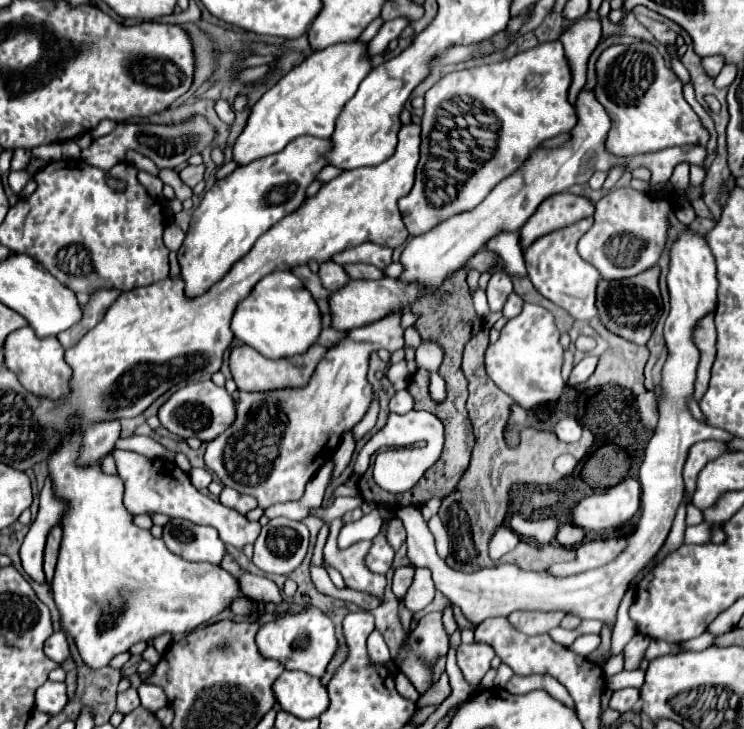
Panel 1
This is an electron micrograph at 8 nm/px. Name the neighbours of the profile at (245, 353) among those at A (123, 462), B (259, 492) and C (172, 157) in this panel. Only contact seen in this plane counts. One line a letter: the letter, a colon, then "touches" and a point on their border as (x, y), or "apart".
A: apart
B: touches (288, 386)
C: apart

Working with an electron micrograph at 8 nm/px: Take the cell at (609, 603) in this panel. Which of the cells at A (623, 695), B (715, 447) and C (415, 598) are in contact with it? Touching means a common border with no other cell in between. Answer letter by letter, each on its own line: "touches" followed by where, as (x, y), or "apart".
A: apart
B: touches (687, 456)
C: touches (430, 573)

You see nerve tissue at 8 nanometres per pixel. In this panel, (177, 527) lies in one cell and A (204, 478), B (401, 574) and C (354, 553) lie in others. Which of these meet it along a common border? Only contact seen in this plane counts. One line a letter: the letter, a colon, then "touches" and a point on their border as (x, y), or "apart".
A: apart
B: apart
C: apart

